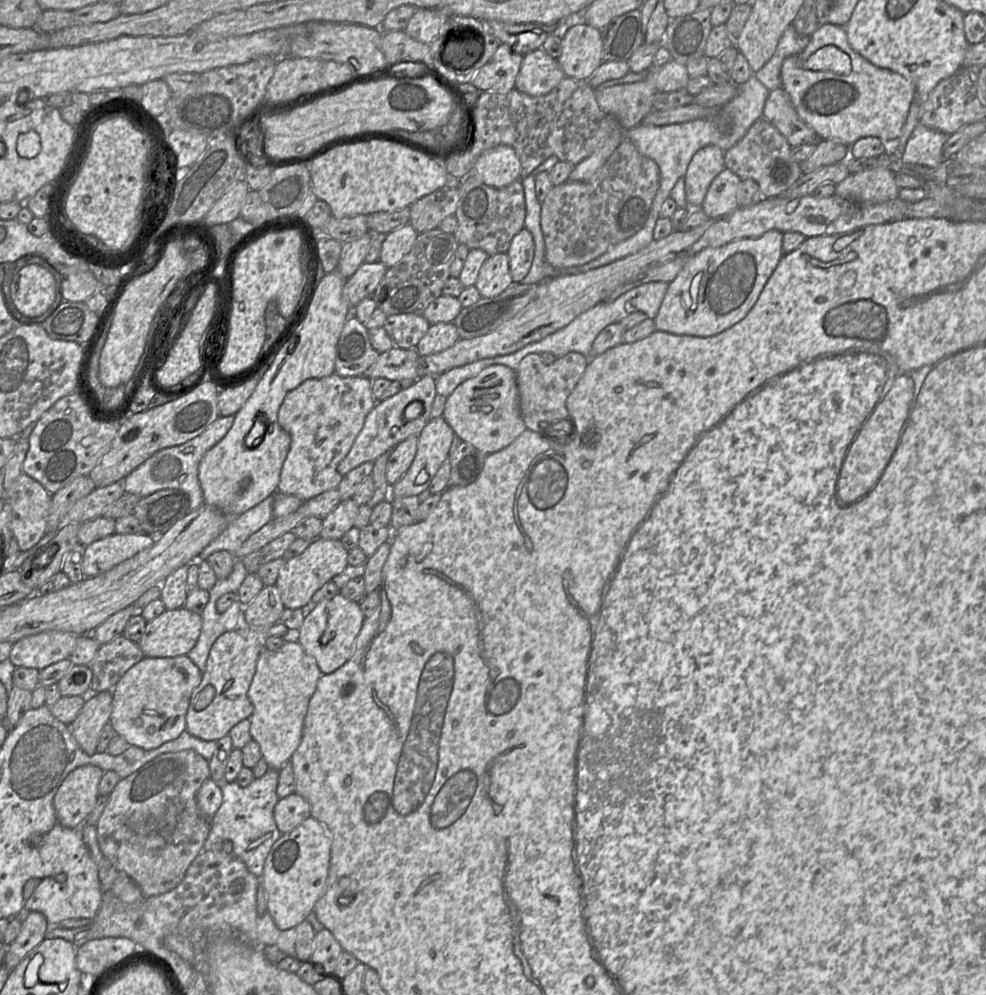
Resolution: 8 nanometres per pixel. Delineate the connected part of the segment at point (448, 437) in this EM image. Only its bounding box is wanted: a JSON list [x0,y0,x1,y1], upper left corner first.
[390,416,455,498]

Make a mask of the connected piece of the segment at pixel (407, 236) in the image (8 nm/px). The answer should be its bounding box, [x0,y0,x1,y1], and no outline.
[379,223,417,268]

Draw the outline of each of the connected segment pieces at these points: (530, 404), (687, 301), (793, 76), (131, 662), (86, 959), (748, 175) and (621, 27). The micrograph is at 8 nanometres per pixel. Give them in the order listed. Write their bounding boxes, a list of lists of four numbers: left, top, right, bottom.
[[515,352,589,438],[653,230,783,337],[781,23,915,146],[90,635,143,692],[76,937,153,976],[724,117,803,198],[599,9,644,62]]

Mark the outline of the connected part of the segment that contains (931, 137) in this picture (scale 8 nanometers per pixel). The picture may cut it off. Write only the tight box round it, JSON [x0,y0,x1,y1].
[900,123,949,168]

